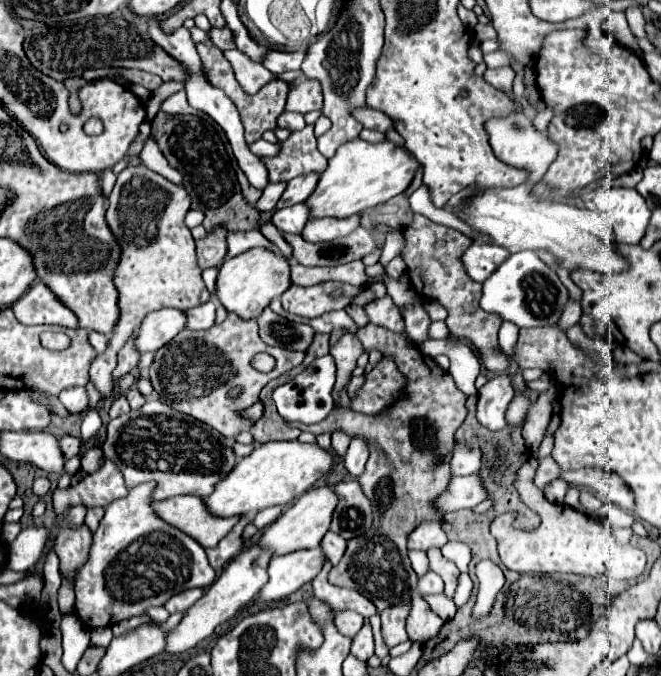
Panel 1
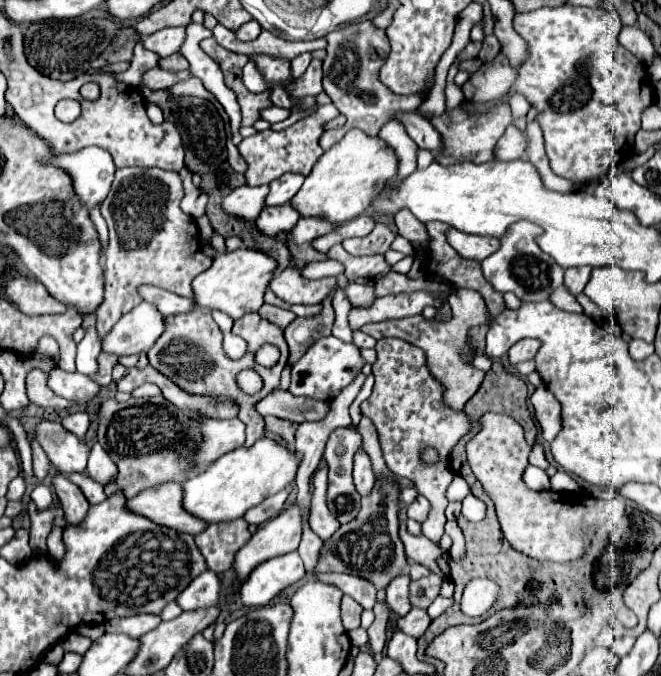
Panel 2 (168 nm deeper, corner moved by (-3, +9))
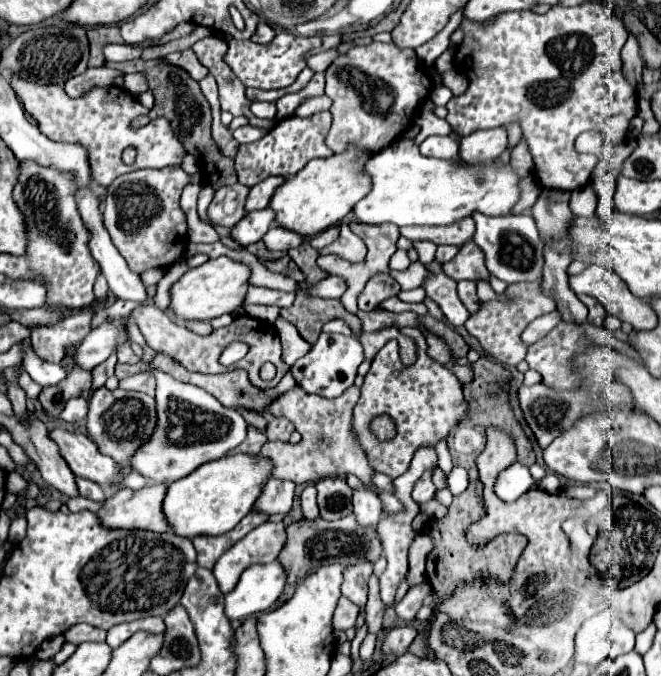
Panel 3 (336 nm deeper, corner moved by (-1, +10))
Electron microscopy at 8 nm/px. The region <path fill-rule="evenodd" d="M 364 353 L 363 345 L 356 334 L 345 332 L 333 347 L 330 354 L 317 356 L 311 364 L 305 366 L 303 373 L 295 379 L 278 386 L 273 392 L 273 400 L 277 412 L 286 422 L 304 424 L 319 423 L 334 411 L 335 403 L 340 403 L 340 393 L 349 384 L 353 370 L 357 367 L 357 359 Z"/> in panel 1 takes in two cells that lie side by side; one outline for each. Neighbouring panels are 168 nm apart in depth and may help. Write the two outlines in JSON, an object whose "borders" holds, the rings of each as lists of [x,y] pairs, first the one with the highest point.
{"borders":[[[[345,332],[333,347],[330,348],[330,355],[335,358],[337,366],[336,382],[332,397],[334,402],[340,403],[340,393],[349,384],[353,376],[353,370],[357,367],[357,359],[364,353],[363,345],[356,334]]],[[[332,355],[317,356],[311,364],[305,366],[303,373],[295,379],[278,386],[273,392],[273,400],[277,412],[286,422],[301,422],[304,424],[319,423],[334,411],[335,403],[332,392],[336,382],[337,366]]]]}

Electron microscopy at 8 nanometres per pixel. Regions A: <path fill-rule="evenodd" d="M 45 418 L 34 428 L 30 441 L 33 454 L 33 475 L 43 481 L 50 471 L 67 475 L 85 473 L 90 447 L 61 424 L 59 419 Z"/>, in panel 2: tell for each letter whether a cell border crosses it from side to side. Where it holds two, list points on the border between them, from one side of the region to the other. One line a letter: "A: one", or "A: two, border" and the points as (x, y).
A: two, border (33, 439), (44, 452), (52, 469)

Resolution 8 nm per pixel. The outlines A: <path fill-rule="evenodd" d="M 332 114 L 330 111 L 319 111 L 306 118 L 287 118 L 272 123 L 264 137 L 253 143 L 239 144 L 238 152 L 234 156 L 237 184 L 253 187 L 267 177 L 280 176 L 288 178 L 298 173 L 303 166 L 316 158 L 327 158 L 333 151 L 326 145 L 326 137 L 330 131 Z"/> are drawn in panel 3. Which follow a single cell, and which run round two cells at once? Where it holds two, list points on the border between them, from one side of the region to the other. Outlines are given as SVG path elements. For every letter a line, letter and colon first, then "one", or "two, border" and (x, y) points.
A: one

